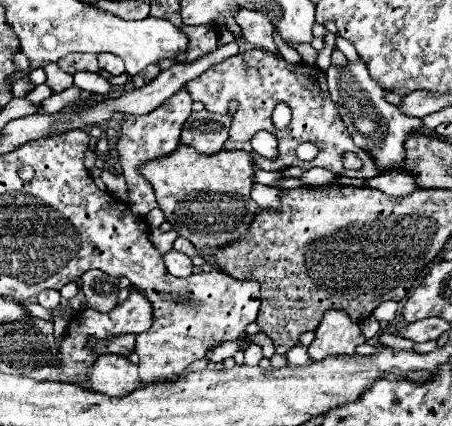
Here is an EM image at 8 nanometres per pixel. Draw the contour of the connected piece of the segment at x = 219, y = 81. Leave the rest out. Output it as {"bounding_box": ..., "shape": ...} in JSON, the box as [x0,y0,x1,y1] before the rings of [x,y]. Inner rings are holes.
{"bounding_box":[186,49,380,179],"shape":[[[252,49],[252,51],[246,51],[246,53],[238,53],[236,57],[228,57],[228,61],[222,61],[220,65],[212,65],[212,69],[204,71],[200,77],[188,81],[186,85],[188,93],[192,95],[194,101],[200,101],[204,103],[204,107],[212,113],[228,113],[228,105],[232,99],[236,99],[240,103],[240,109],[232,115],[232,123],[230,123],[230,137],[226,139],[224,143],[224,149],[232,151],[232,149],[242,149],[246,153],[252,155],[252,163],[254,167],[260,167],[260,169],[266,169],[266,171],[282,171],[286,167],[300,167],[300,169],[312,169],[312,167],[322,167],[322,169],[328,169],[332,171],[336,177],[360,177],[360,179],[372,179],[380,173],[376,173],[376,161],[372,161],[372,157],[368,157],[368,153],[364,153],[364,149],[356,149],[344,121],[340,119],[340,113],[336,109],[336,105],[330,101],[330,93],[328,93],[328,85],[326,85],[326,75],[324,71],[320,71],[316,65],[308,65],[308,63],[288,63],[280,53],[276,51],[266,51],[266,49]],[[278,103],[286,103],[290,109],[292,109],[292,119],[288,123],[288,127],[284,129],[276,129],[274,123],[272,123],[272,111]],[[256,131],[270,131],[272,135],[276,135],[278,139],[278,149],[280,149],[280,159],[276,161],[268,161],[264,157],[260,157],[258,153],[252,151],[250,147],[250,139]],[[304,141],[312,141],[318,145],[320,153],[316,155],[316,159],[312,161],[300,161],[296,157],[296,147]],[[346,151],[352,151],[356,153],[362,161],[364,161],[364,167],[360,171],[348,171],[342,167],[342,155]]]}

